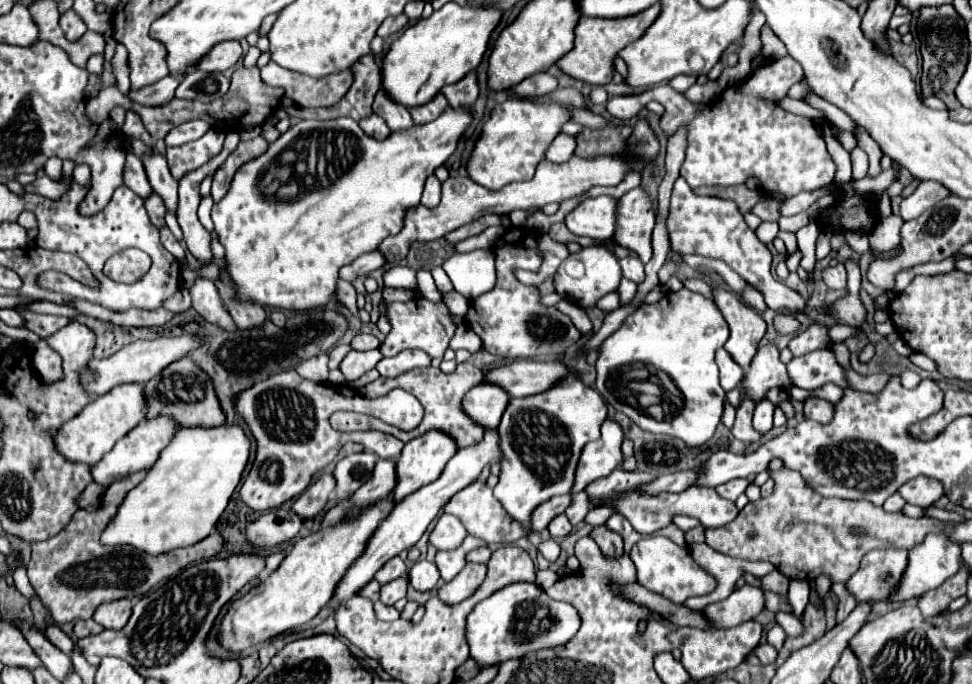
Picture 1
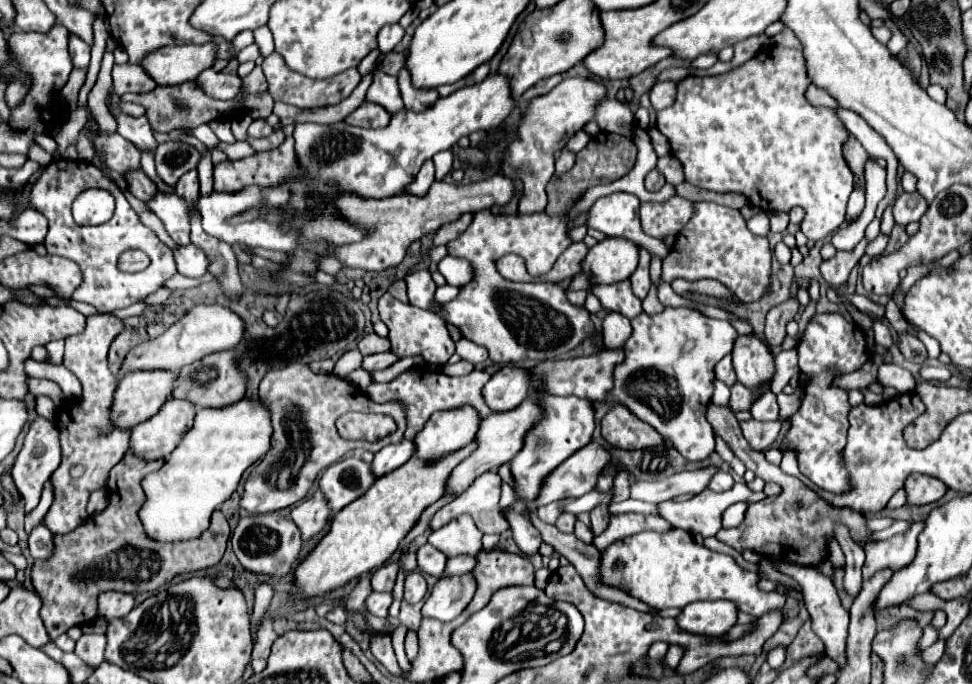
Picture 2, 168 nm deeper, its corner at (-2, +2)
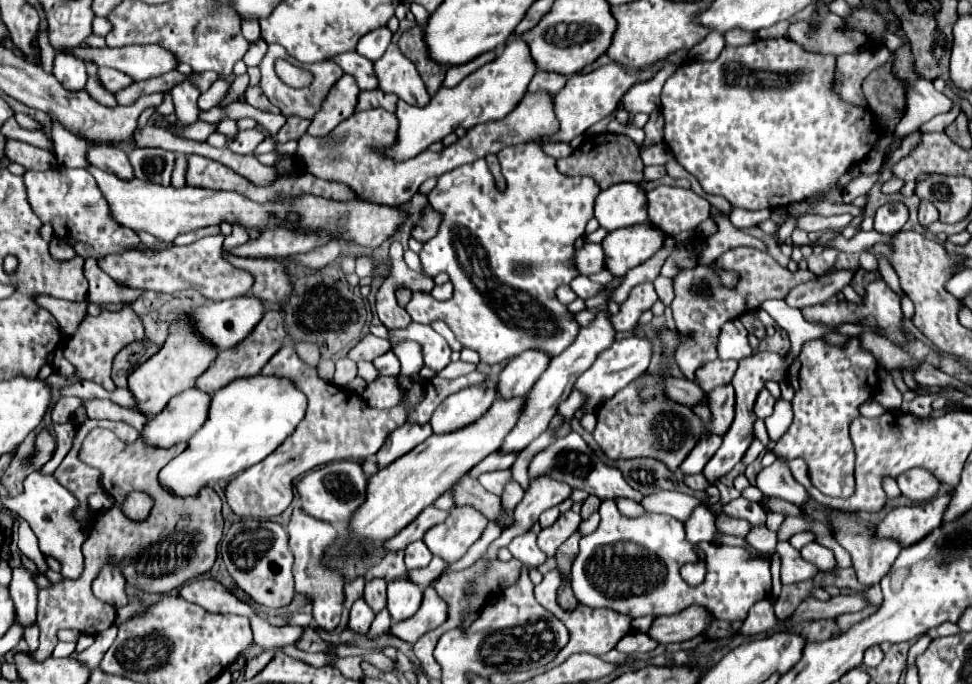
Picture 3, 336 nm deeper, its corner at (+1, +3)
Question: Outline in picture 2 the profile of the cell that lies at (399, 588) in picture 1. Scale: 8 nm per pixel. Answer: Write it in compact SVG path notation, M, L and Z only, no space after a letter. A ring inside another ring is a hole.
M372 592L366 600L368 612L374 616L380 616L380 618L388 618L388 608L390 608L392 600L394 600L392 592Z

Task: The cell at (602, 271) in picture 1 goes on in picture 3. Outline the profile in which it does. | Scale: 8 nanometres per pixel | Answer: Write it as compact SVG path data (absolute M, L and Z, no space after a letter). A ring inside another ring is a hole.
M651 223L615 229L603 239L607 269L615 277L623 277L629 269L653 257L663 245L667 235L651 227Z

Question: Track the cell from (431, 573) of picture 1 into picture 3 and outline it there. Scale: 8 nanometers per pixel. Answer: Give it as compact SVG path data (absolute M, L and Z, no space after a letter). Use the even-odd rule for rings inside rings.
M399 579L387 585L387 611L395 623L413 617L421 607L421 599L421 589L407 579Z

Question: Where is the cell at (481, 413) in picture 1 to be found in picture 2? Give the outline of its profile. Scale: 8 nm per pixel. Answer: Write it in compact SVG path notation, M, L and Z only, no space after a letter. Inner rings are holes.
M514 364L500 368L482 388L482 398L492 412L508 412L510 408L516 408L520 402L524 402L526 396L528 396L528 376L524 376L524 368L516 368Z

